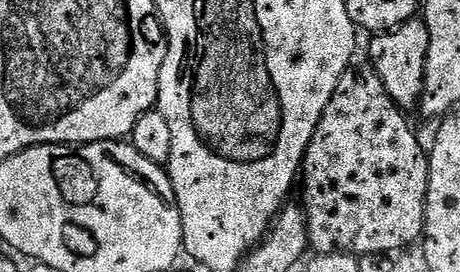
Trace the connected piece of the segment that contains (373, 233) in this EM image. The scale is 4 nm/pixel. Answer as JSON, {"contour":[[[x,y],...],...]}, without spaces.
{"contour":[[[352,66],[347,69],[347,73],[337,82],[337,90],[333,98],[329,98],[329,106],[325,106],[325,114],[321,114],[321,122],[317,122],[317,130],[313,130],[313,138],[307,147],[307,153],[303,159],[301,169],[301,188],[303,184],[303,201],[301,207],[307,217],[307,243],[318,254],[333,254],[334,252],[349,252],[353,256],[363,256],[383,253],[395,254],[398,248],[403,248],[406,244],[411,244],[424,235],[427,222],[427,191],[429,190],[429,156],[419,145],[419,140],[415,137],[415,132],[411,129],[411,124],[406,120],[404,109],[398,108],[389,98],[381,78],[374,68],[364,66]]]}

